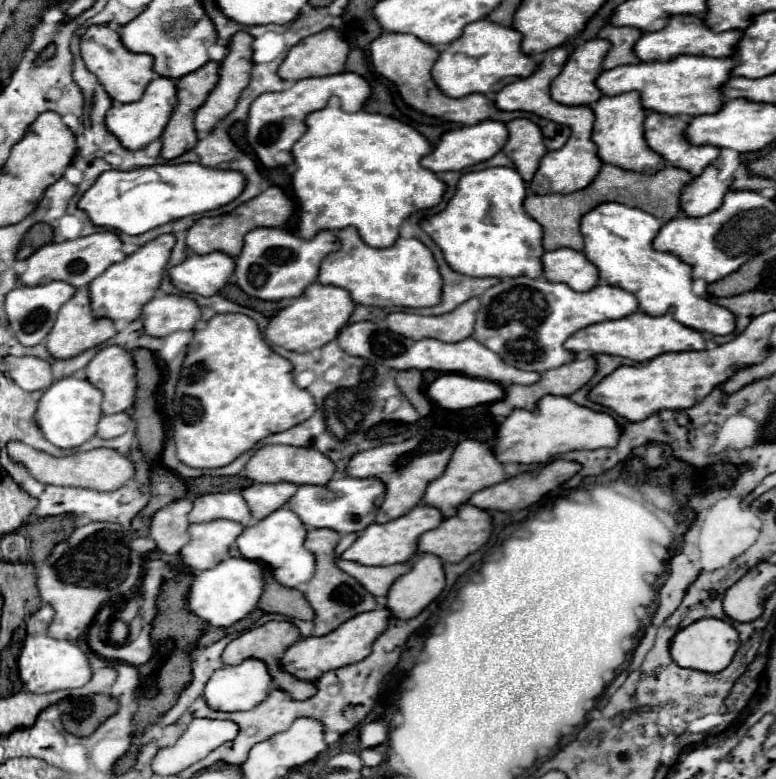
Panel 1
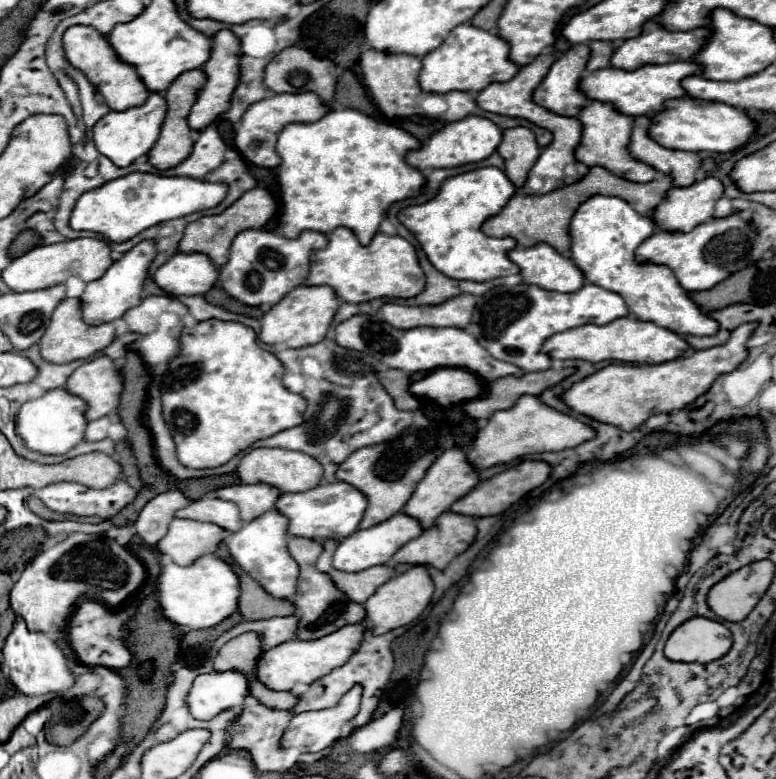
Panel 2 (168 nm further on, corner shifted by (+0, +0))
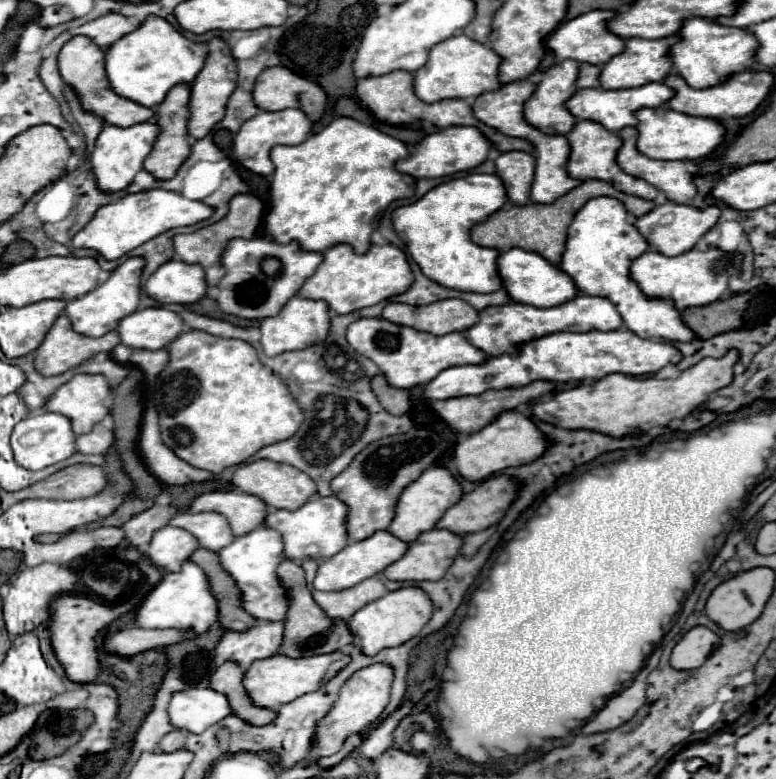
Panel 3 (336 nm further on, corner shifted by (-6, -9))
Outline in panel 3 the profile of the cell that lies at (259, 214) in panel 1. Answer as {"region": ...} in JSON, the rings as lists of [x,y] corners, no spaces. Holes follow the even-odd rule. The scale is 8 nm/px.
{"region":[[[236,195],[232,201],[230,201],[230,211],[224,219],[220,219],[218,223],[212,223],[208,227],[202,227],[194,233],[188,233],[188,235],[176,235],[174,237],[174,249],[176,249],[176,255],[186,261],[186,263],[198,263],[204,267],[206,271],[206,281],[208,285],[216,285],[218,279],[222,279],[222,275],[226,271],[222,271],[222,251],[226,249],[226,243],[230,243],[230,239],[236,239],[236,237],[242,237],[242,239],[252,239],[258,225],[260,225],[260,219],[264,215],[264,203],[256,197],[256,195]]]}

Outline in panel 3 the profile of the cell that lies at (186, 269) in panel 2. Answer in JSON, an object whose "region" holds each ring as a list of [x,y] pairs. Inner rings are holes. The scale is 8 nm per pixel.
{"region":[[[172,259],[164,263],[146,281],[144,289],[152,299],[156,299],[162,305],[168,305],[168,303],[190,305],[200,301],[208,291],[206,275],[202,267],[184,263],[180,259]]]}

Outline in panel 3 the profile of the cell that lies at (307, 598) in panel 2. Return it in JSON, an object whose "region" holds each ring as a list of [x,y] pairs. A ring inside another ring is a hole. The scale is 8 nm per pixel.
{"region":[[[284,559],[278,565],[278,575],[282,577],[284,585],[290,589],[292,605],[286,615],[286,629],[284,629],[284,643],[280,647],[282,655],[288,657],[310,657],[310,655],[322,655],[338,651],[350,643],[354,643],[356,635],[350,631],[348,621],[342,619],[330,619],[318,603],[314,603],[314,597],[310,595],[310,589],[306,585],[306,573],[300,563],[294,563],[292,559]]]}

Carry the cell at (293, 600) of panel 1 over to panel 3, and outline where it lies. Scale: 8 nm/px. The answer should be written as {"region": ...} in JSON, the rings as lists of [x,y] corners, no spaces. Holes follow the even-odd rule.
{"region":[[[198,549],[198,551],[194,551],[190,561],[198,563],[210,579],[212,593],[218,599],[220,625],[224,629],[232,629],[232,631],[252,629],[258,621],[250,619],[250,615],[246,615],[246,611],[242,611],[242,595],[238,595],[238,587],[234,587],[234,579],[230,579],[230,575],[226,575],[226,571],[222,571],[222,565],[218,563],[218,553]]]}

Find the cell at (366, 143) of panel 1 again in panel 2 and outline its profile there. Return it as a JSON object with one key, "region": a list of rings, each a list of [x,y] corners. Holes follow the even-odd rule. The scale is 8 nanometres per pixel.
{"region":[[[330,110],[318,122],[312,124],[288,124],[276,142],[276,150],[282,158],[278,166],[278,184],[280,184],[280,232],[286,238],[298,238],[304,230],[314,230],[328,234],[340,226],[352,230],[360,244],[366,246],[376,234],[384,210],[404,198],[412,198],[424,186],[424,176],[404,162],[404,154],[408,150],[416,150],[420,142],[402,128],[396,128],[386,122],[376,122],[374,118],[358,112],[358,110]]]}

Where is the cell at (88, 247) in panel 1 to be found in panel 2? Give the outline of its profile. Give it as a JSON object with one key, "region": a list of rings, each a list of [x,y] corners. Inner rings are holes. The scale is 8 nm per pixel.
{"region":[[[78,238],[78,240],[48,244],[48,246],[36,246],[36,248],[28,250],[26,254],[14,258],[8,264],[8,268],[2,270],[2,280],[12,292],[30,292],[30,290],[42,290],[42,288],[52,288],[56,284],[62,284],[72,274],[82,278],[84,282],[92,282],[92,280],[100,278],[108,270],[110,264],[112,264],[110,248],[104,240]]]}

